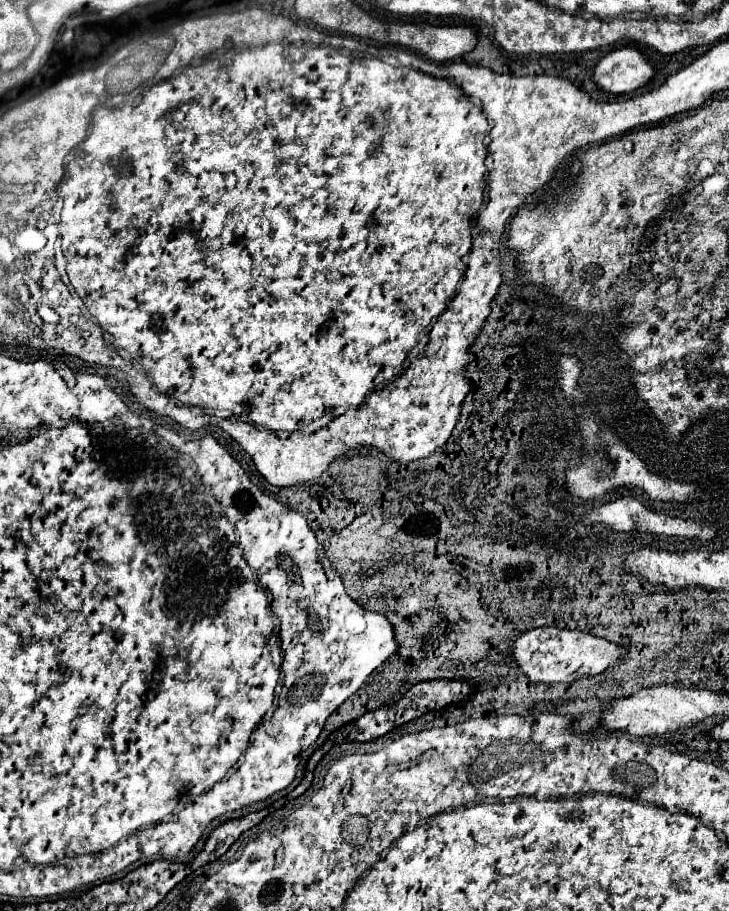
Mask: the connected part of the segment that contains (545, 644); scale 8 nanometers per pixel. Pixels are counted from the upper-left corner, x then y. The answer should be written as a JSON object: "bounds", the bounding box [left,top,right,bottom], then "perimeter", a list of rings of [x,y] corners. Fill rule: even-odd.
{"bounds":[513,627,627,683],"perimeter":[[[539,627],[523,633],[513,645],[513,657],[523,673],[537,683],[571,683],[589,675],[599,675],[627,657],[627,649],[617,647],[607,639],[583,631],[569,631],[557,627]]]}

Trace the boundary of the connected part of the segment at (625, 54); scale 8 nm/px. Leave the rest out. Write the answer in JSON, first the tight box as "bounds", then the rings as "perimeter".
{"bounds":[595,45,655,93],"perimeter":[[[633,45],[607,53],[595,67],[595,83],[609,93],[631,93],[655,77],[655,65]]]}

